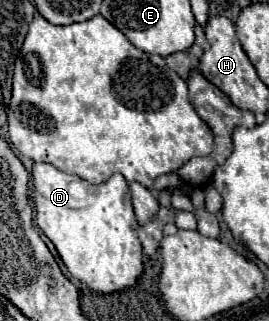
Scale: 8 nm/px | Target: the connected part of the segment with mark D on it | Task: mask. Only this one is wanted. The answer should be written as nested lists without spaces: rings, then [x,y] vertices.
[[[34,163],[32,193],[36,193],[38,227],[54,243],[72,277],[82,281],[90,291],[104,295],[136,285],[144,267],[142,243],[138,239],[138,221],[130,203],[130,189],[120,173],[102,185],[92,185],[54,165]]]

